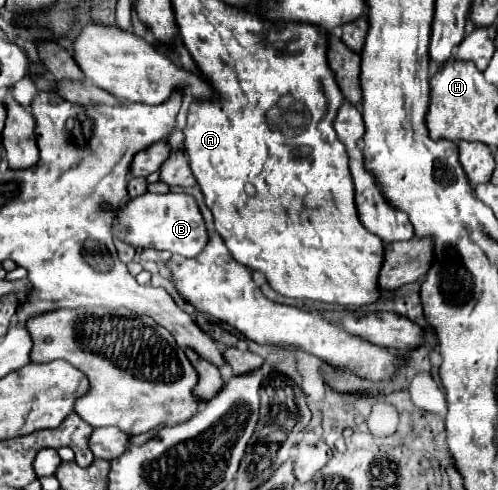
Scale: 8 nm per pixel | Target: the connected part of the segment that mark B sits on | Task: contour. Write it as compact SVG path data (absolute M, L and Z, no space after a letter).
M144 193L122 205L116 211L118 239L136 247L154 247L158 251L170 251L184 257L198 257L208 245L208 229L204 225L198 203L188 193Z

